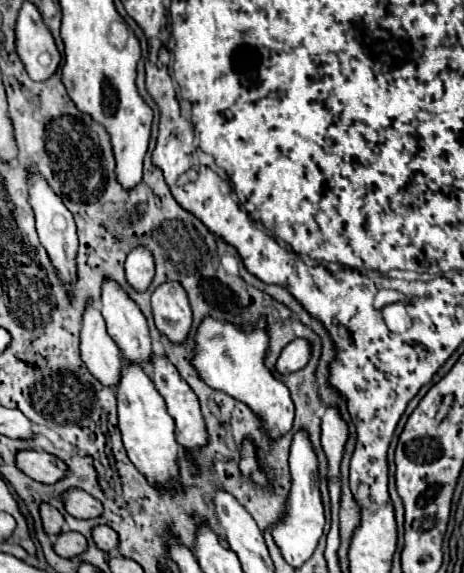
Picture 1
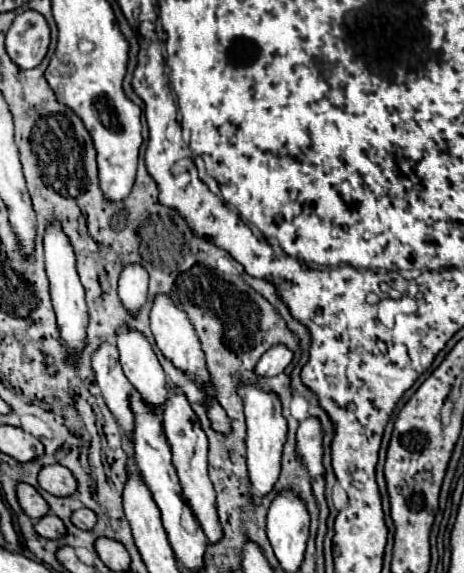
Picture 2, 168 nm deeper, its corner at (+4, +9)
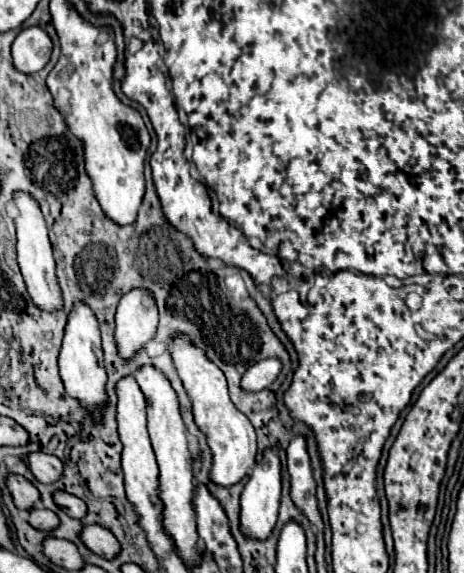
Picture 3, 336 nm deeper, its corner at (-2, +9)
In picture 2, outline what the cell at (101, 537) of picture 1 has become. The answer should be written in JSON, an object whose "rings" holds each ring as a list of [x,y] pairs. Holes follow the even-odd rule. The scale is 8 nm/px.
{"rings":[[[81,507],[81,509],[77,509],[77,511],[71,513],[71,521],[73,521],[73,525],[79,527],[79,529],[93,529],[97,517],[95,517],[95,513],[93,513],[91,509]]]}

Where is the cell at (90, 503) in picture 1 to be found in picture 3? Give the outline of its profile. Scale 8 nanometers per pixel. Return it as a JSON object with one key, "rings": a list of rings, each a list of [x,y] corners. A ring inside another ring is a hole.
{"rings":[[[31,453],[27,459],[31,473],[39,483],[55,483],[59,481],[59,477],[63,477],[63,463],[55,455]]]}

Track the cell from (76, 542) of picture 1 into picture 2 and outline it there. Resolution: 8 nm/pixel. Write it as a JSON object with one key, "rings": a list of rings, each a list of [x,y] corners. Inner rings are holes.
{"rings":[[[49,513],[49,515],[35,521],[35,531],[45,539],[57,539],[57,537],[65,535],[65,525],[59,517]]]}

